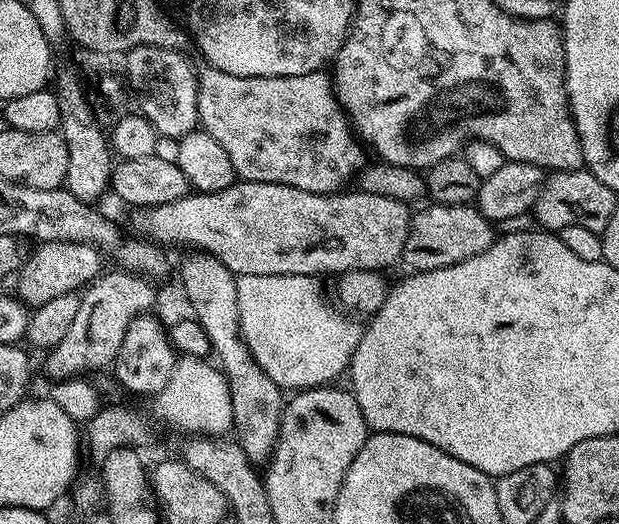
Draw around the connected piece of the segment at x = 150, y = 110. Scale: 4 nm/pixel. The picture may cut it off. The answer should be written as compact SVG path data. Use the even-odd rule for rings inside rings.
M139 45L135 49L124 52L125 75L129 78L129 87L137 94L137 103L140 114L151 121L151 125L157 130L162 140L170 139L176 141L182 139L187 133L198 130L199 120L197 118L197 72L198 68L193 67L191 60L181 51L163 49L155 45Z

